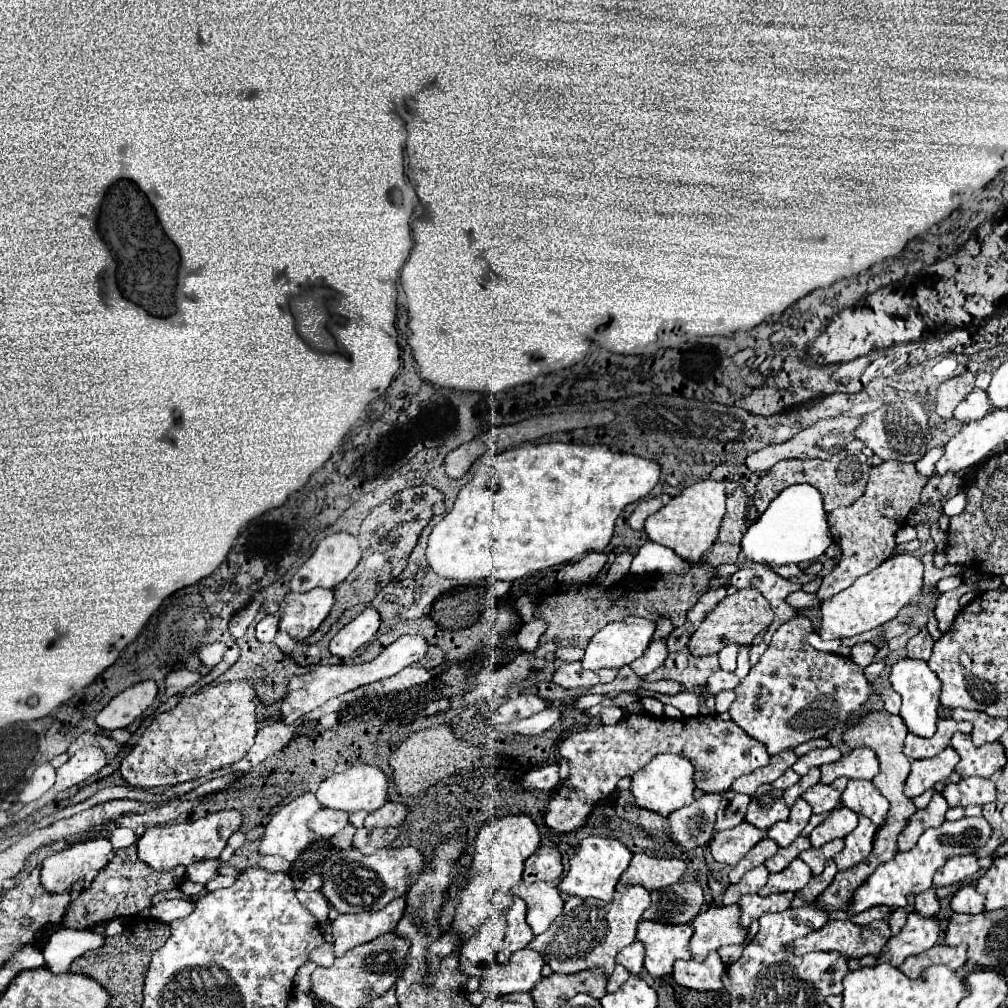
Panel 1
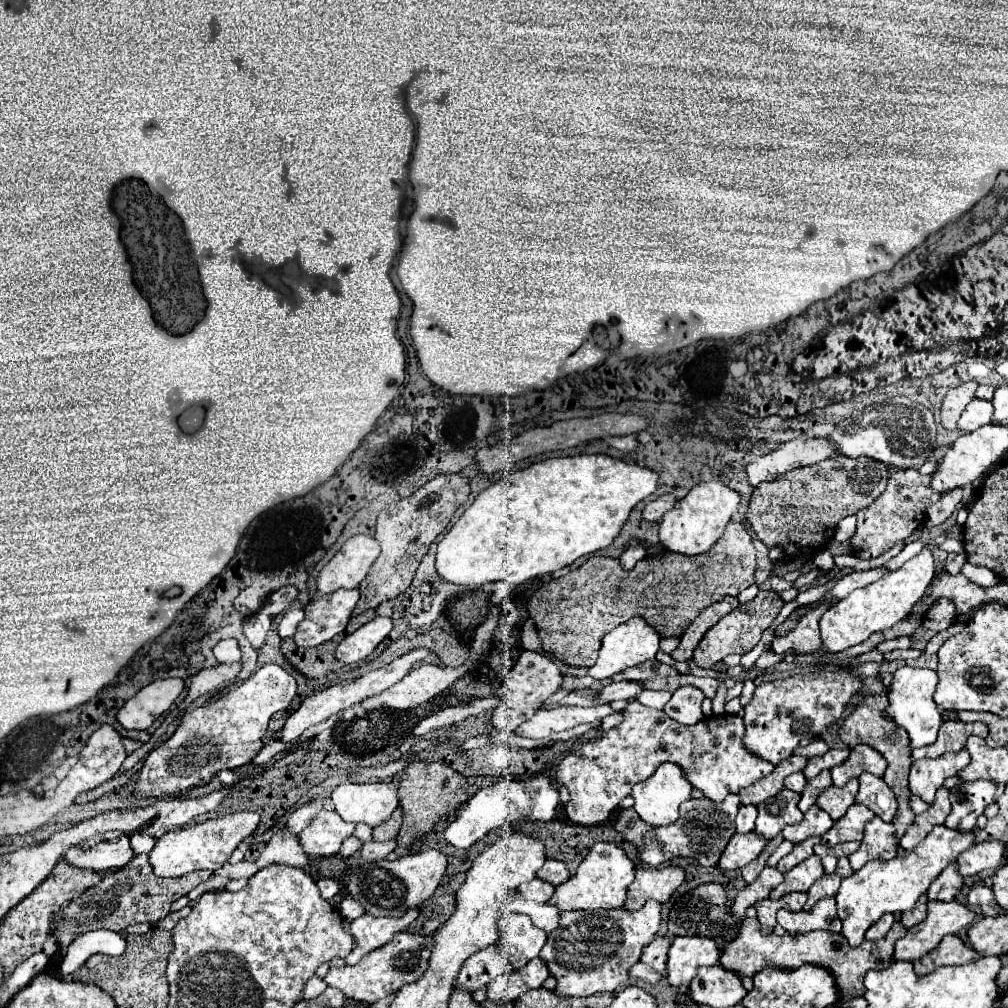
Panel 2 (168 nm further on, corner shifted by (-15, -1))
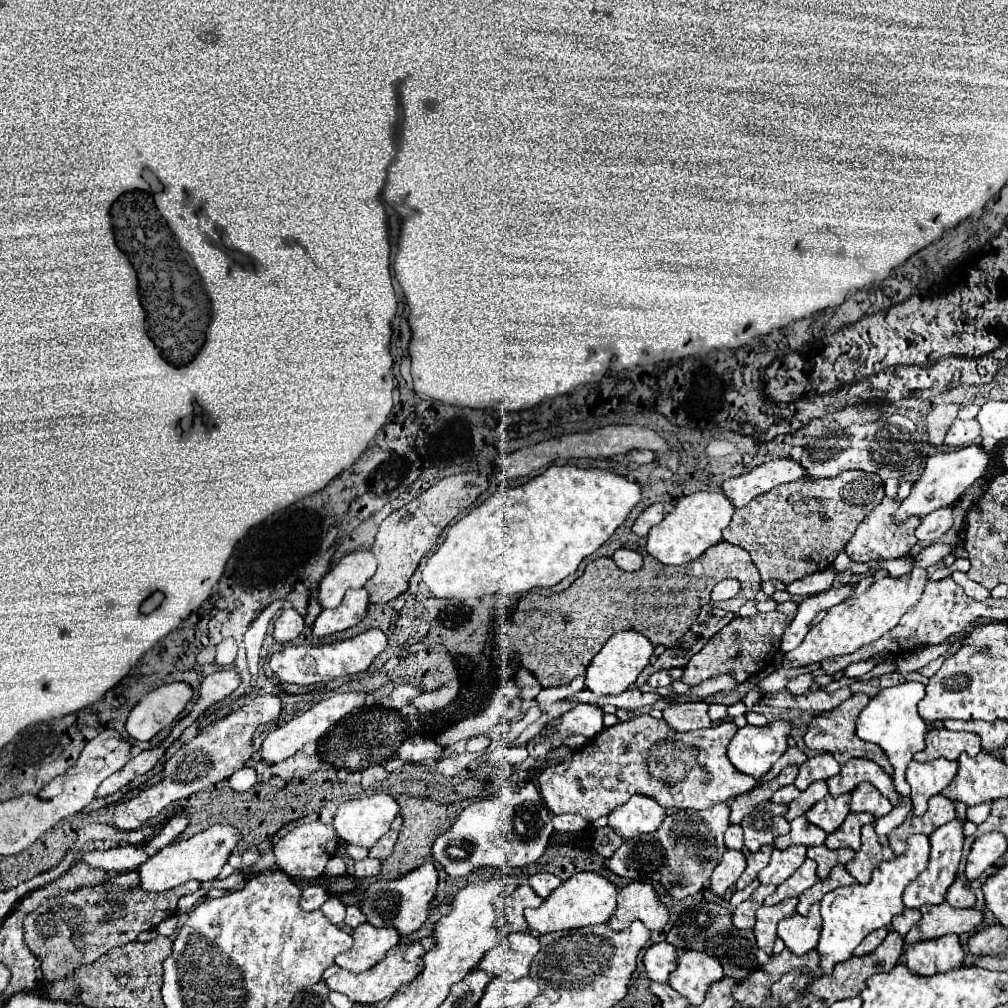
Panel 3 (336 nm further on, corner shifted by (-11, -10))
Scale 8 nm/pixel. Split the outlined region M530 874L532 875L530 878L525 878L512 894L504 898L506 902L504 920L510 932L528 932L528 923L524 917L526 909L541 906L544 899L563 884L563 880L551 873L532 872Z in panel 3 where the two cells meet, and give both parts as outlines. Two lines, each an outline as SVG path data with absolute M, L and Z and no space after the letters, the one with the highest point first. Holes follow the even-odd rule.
M532 872L530 878L525 878L525 881L529 883L533 892L536 892L542 899L548 898L551 892L560 887L563 884L563 880L554 876L551 873Z
M522 881L512 894L504 898L504 902L506 902L506 910L504 910L506 928L510 932L528 932L524 912L527 908L538 908L543 904L544 899L532 891L529 883Z

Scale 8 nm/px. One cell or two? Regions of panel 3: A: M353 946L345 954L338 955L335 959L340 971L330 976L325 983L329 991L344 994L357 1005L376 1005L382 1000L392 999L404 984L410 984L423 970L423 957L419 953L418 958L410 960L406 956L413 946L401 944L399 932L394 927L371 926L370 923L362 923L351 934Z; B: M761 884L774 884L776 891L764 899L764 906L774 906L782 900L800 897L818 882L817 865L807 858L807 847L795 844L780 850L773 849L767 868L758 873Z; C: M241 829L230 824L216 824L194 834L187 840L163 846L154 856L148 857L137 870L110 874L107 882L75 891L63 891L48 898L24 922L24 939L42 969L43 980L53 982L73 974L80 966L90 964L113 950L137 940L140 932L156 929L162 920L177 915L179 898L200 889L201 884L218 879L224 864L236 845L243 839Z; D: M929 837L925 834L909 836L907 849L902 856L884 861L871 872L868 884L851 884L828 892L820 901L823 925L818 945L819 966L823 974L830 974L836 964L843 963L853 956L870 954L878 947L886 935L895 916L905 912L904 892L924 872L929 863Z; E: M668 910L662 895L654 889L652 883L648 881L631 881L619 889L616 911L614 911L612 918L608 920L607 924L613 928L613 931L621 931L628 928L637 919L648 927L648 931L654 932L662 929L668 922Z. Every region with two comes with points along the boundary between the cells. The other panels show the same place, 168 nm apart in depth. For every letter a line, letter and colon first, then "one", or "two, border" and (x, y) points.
A: two, border (398, 943), (377, 962), (363, 971), (351, 972), (347, 969), (340, 969)
B: two, border (806, 856), (802, 863), (776, 887)
C: two, border (137, 870), (139, 885), (149, 891), (171, 889), (189, 879), (196, 879), (201, 883)
D: two, border (885, 927), (878, 927), (873, 930), (854, 949), (853, 954)
E: one

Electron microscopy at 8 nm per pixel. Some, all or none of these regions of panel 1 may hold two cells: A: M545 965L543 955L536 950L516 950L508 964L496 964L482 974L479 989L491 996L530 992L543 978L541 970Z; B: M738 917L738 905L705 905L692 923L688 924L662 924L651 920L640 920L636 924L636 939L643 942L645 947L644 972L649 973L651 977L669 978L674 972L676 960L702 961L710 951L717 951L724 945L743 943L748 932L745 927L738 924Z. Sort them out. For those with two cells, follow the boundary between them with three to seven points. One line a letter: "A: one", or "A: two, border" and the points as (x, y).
A: one
B: two, border (692, 923), (692, 934), (687, 945), (689, 955), (692, 958)

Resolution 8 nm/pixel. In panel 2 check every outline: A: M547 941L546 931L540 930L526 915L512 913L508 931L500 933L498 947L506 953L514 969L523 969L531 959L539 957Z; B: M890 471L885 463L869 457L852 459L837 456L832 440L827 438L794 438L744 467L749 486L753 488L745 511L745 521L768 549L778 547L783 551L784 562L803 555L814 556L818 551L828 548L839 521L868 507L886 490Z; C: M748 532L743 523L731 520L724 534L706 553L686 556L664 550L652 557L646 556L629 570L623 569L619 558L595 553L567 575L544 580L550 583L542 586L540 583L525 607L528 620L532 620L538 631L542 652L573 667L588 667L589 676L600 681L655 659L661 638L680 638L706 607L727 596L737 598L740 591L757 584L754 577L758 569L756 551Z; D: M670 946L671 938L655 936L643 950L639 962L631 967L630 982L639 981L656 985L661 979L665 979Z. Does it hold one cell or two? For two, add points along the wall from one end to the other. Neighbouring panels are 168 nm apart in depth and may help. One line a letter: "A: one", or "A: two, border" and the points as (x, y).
A: one
B: two, border (836, 456), (797, 467), (776, 478), (760, 482), (753, 488)
C: two, border (660, 638), (640, 616), (632, 616), (612, 628), (601, 639), (595, 660), (589, 668)
D: two, border (639, 962), (649, 964), (655, 969), (665, 972)

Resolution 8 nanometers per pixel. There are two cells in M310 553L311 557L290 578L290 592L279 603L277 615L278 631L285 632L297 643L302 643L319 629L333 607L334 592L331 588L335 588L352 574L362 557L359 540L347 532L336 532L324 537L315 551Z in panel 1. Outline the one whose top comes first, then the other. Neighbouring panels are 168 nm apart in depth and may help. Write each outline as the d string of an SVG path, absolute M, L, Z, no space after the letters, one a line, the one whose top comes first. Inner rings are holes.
M336 532L324 537L315 551L310 553L311 557L303 562L295 575L290 578L290 592L303 593L313 589L333 589L353 573L362 557L359 540L347 532Z
M313 589L308 592L289 592L279 603L278 620L281 633L286 633L297 643L315 633L325 617L329 614L334 603L334 592L331 589Z

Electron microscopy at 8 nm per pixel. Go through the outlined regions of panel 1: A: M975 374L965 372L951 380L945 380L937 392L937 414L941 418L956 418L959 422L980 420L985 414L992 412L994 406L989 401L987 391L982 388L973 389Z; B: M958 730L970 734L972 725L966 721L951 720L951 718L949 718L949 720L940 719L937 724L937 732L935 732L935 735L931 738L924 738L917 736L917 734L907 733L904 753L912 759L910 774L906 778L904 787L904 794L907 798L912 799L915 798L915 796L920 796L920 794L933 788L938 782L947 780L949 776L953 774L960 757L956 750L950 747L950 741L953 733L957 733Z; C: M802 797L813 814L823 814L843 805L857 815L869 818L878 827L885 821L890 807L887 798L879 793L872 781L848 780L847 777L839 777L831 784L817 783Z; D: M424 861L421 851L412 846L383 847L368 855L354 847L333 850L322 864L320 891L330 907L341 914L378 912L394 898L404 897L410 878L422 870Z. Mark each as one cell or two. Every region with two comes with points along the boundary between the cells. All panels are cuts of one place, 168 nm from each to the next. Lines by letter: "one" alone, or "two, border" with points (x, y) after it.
A: two, border (974, 389), (956, 406), (952, 412), (953, 415)
B: two, border (949, 747), (945, 747), (930, 758), (912, 759)
C: two, border (848, 780), (840, 794), (840, 804)
D: one

